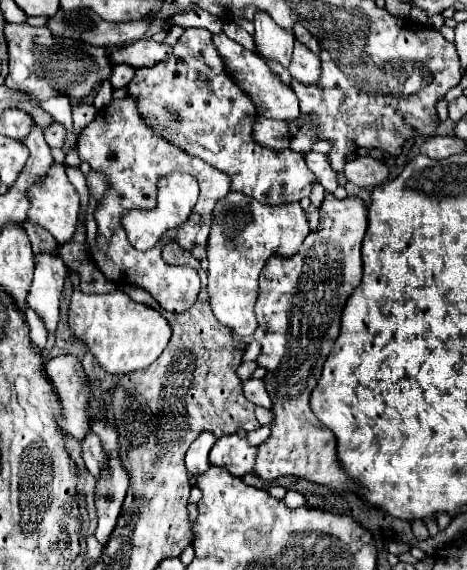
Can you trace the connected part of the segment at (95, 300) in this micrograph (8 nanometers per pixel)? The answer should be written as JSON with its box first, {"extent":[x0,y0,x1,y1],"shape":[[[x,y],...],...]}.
{"extent":[68,271,170,375],"shape":[[[70,271],[70,281],[74,287],[68,309],[70,331],[74,339],[82,341],[90,349],[100,367],[114,375],[126,375],[142,371],[158,359],[168,345],[170,325],[156,309],[134,303],[120,289],[106,295],[86,295],[80,291],[80,278],[75,271]]]}

